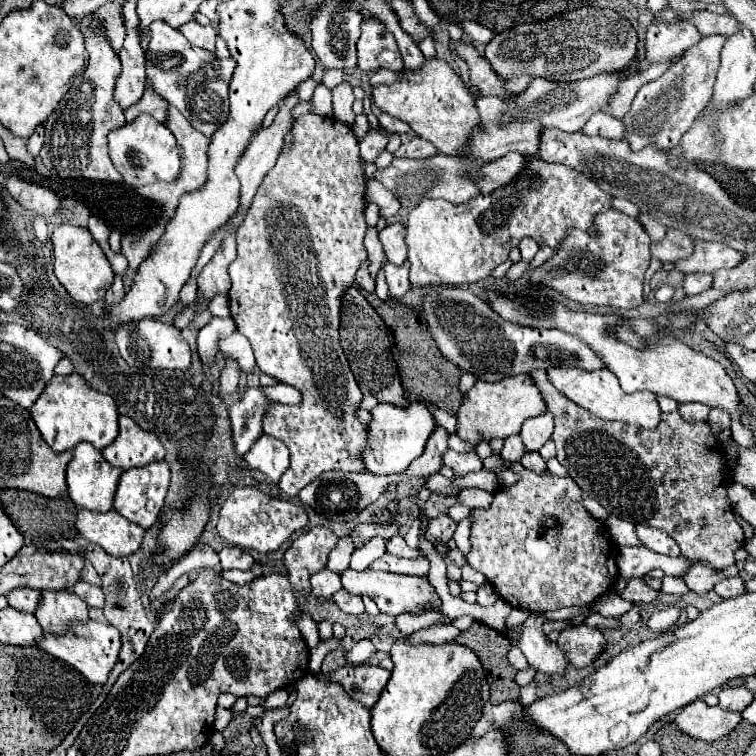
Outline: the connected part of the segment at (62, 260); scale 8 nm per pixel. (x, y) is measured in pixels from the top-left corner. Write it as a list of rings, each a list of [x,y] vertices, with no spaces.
[[[61,225],[53,231],[51,243],[53,243],[53,269],[61,285],[67,289],[67,293],[75,301],[85,305],[103,299],[107,289],[113,285],[113,269],[99,243],[91,237],[91,233],[85,227]]]

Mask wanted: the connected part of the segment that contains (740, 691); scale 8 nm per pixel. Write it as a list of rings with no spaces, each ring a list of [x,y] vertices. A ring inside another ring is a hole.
[[[723,687],[719,691],[719,707],[727,711],[743,711],[747,705],[755,701],[755,695],[745,687]]]

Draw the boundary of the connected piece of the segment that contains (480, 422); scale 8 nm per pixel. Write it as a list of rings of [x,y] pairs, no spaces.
[[[513,375],[505,377],[497,383],[485,383],[477,381],[465,395],[465,401],[461,403],[457,411],[457,435],[465,441],[477,447],[479,441],[491,441],[495,437],[505,439],[509,435],[515,435],[521,431],[521,425],[525,419],[541,415],[547,411],[547,405],[535,389],[535,383],[529,375]]]

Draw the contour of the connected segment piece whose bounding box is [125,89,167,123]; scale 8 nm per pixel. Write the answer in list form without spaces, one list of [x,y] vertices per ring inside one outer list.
[[[147,89],[147,91],[143,93],[141,101],[135,103],[135,105],[131,105],[131,107],[125,111],[125,119],[127,119],[127,121],[135,121],[135,117],[139,117],[141,113],[147,113],[147,115],[151,115],[153,119],[157,119],[159,123],[163,123],[165,117],[167,117],[167,103],[165,103],[159,95],[155,95],[153,91]]]

